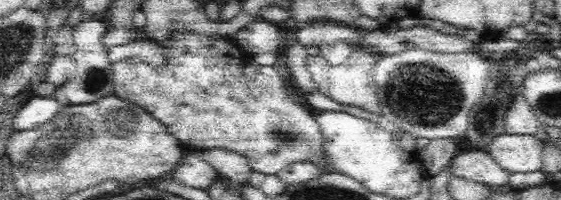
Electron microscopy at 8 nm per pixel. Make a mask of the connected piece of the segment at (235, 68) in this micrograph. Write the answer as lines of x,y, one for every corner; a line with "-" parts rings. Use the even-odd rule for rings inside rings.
178,31
158,45
166,57
166,66
160,72
151,68
141,58
128,58
112,63
113,94
141,106
156,120
162,121
168,132
184,146
237,152
246,158
253,171
268,175
270,180
286,166
302,160
313,162
321,168
328,164
324,153
326,139
318,127
318,121
314,119
315,111
290,95
282,77
280,64
258,66
258,74
255,74
253,79
246,78
243,67
250,55
240,49
234,36
198,35

